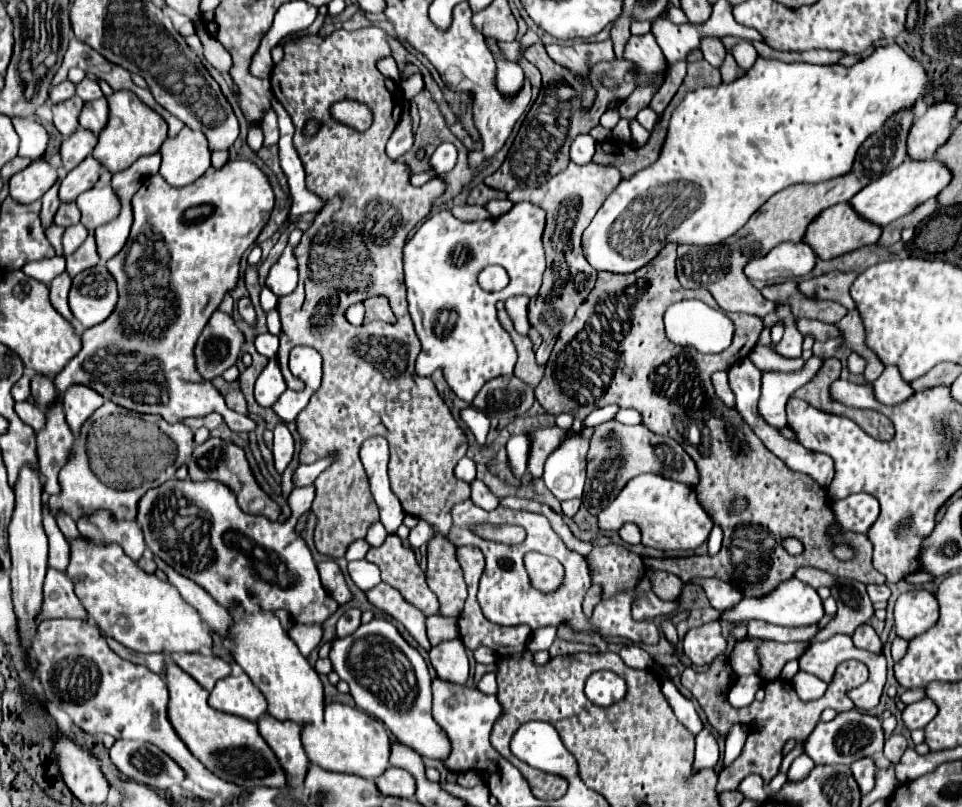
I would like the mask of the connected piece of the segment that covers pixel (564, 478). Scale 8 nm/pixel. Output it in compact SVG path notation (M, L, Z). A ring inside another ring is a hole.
M560 414L556 416L556 426L564 428L568 438L562 446L548 456L544 466L542 480L546 488L558 500L570 500L576 496L583 496L586 481L586 452L592 436L592 428L586 428L582 434L572 432L572 416Z

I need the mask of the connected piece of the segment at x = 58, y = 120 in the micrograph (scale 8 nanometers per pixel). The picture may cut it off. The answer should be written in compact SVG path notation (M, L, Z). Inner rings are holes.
M74 96L66 102L60 102L60 104L54 104L52 106L52 114L54 114L54 126L56 130L68 138L70 134L76 132L78 128L78 116L80 116L80 110L84 106L84 100L80 96Z

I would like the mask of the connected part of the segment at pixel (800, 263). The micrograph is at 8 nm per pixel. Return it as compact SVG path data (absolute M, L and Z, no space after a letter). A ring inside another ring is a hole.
M782 242L780 246L776 246L774 250L770 250L766 256L762 258L754 258L744 266L744 274L750 280L773 280L771 284L781 283L792 278L792 276L806 276L812 272L812 268L816 266L816 252L806 244L806 242Z

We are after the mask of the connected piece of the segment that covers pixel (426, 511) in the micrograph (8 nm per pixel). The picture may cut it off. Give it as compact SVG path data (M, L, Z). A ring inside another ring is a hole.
M366 26L366 28L360 28L360 30L356 30L356 32L334 30L330 36L320 36L320 34L314 34L314 36L312 36L312 34L310 34L310 36L294 38L294 40L290 40L290 42L284 44L284 60L282 60L280 64L276 64L274 70L272 70L272 92L274 92L274 96L280 100L280 104L286 108L286 112L290 114L290 118L292 118L292 122L294 122L294 128L296 128L296 134L294 134L294 148L296 148L296 152L298 152L298 156L300 156L300 160L302 160L302 166L304 166L304 170L306 170L307 189L318 196L324 196L324 200L326 200L326 206L316 214L312 226L302 234L298 246L294 248L294 256L296 256L296 260L298 260L298 272L300 272L298 286L296 286L296 290L294 290L292 294L282 296L280 302L278 302L278 310L280 310L280 318L282 318L282 334L280 334L278 364L280 364L280 368L282 368L282 376L284 376L284 380L286 380L288 388L292 388L292 390L302 390L302 388L304 388L304 382L302 382L300 378L296 378L296 376L290 372L290 368L288 368L288 352L290 352L296 344L304 344L304 346L312 346L312 348L322 348L322 370L324 370L322 386L312 394L308 406L306 406L306 408L298 414L298 418L296 418L296 426L298 426L298 432L300 432L302 442L304 442L304 444L302 444L302 452L300 452L300 462L316 462L316 460L326 458L326 456L330 456L330 454L336 452L334 462L332 462L332 464L316 478L316 498L314 498L314 504L312 504L312 512L318 516L318 526L316 526L316 532L314 532L314 542L316 542L318 552L324 554L324 556L328 556L328 558L332 558L332 560L344 558L348 546L350 546L354 540L364 538L368 526L370 526L372 522L378 520L378 506L376 506L376 502L374 502L374 498L372 498L370 484L368 484L368 478L366 478L366 470L362 468L362 462L360 462L360 458L358 458L358 450L360 450L360 444L362 444L366 438L370 438L370 436L384 436L384 438L390 442L390 464L388 464L390 484L392 484L394 494L400 498L404 512L410 514L410 516L414 516L414 518L422 518L422 520L430 522L430 524L434 526L435 533L440 534L440 536L436 536L434 540L430 540L430 544L428 544L428 568L426 568L426 578L428 578L428 580L426 580L426 582L428 582L430 590L432 590L432 592L438 596L438 600L440 600L440 614L442 614L442 616L458 618L460 612L462 612L462 608L464 608L464 602L466 602L468 592L466 592L466 582L464 582L462 568L460 568L460 564L458 564L458 560L456 560L456 554L454 554L456 548L444 538L444 534L448 534L452 528L450 508L452 508L454 504L458 504L458 502L464 502L464 500L470 496L470 486L468 486L466 482L454 478L454 466L456 466L458 460L466 454L466 450L468 450L468 438L466 438L464 430L460 428L460 424L454 420L450 408L448 408L448 406L444 404L444 400L440 398L440 394L438 394L434 382L432 382L430 378L422 378L422 376L418 376L418 374L414 372L414 362L416 362L416 356L420 354L420 340L418 340L418 336L416 336L416 332L414 332L412 318L410 318L410 314L408 314L406 286L404 286L404 270L402 270L402 248L404 248L406 236L408 236L408 232L410 232L422 218L428 216L428 212L430 212L430 208L432 208L432 200L438 198L438 196L444 192L444 182L442 182L442 180L432 180L430 184L424 184L424 186L420 186L420 188L414 188L414 186L410 184L410 172L408 172L408 168L406 168L404 164L394 162L394 160L390 160L390 158L386 156L384 146L386 146L386 142L388 142L392 130L396 128L396 122L398 122L400 116L402 116L402 110L404 110L402 98L404 98L404 96L402 96L402 90L398 88L396 82L384 78L384 76L376 70L376 62L378 62L380 58L384 58L384 56L390 56L390 44L388 44L388 34L386 34L386 30L376 28L376 26ZM344 98L364 100L364 104L368 104L368 106L372 108L372 112L374 112L374 122L372 122L372 126L370 126L366 132L356 132L354 128L350 128L350 126L346 126L346 124L340 124L340 122L336 122L336 120L332 118L330 106L332 106L336 100L344 100ZM308 118L318 118L318 120L322 120L322 124L324 124L322 130L320 130L316 136L312 136L312 138L308 138L308 136L302 134L302 128L304 128L304 124L306 124ZM370 296L386 296L386 298L388 298L392 312L398 316L396 324L370 322L370 324L362 324L362 326L352 326L352 324L344 318L344 312L346 312L346 308L348 308L350 304L360 302L360 300L370 298Z

